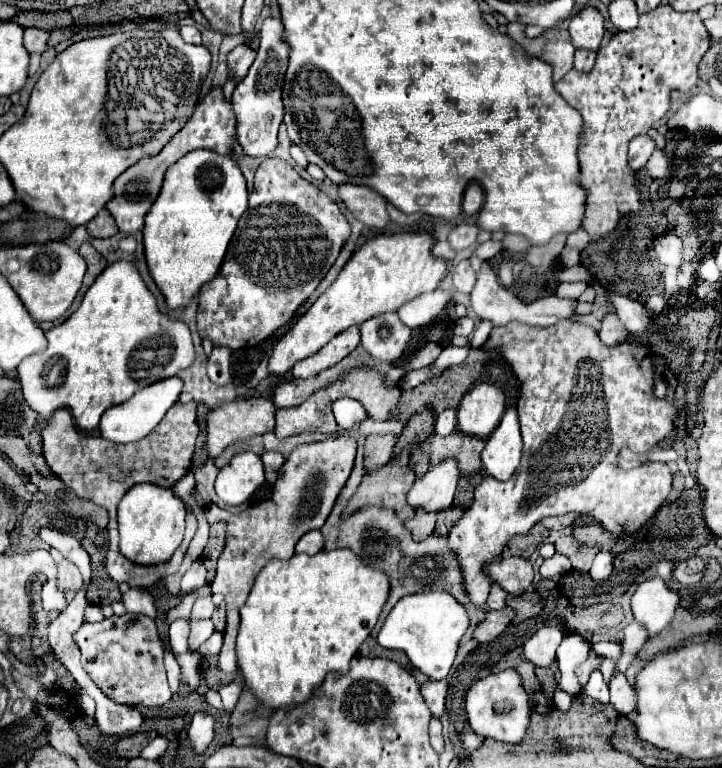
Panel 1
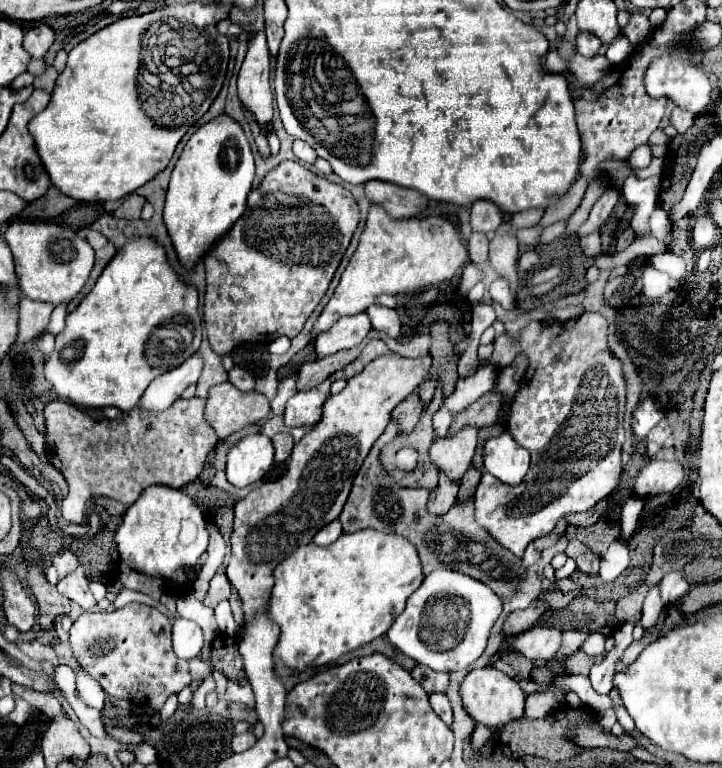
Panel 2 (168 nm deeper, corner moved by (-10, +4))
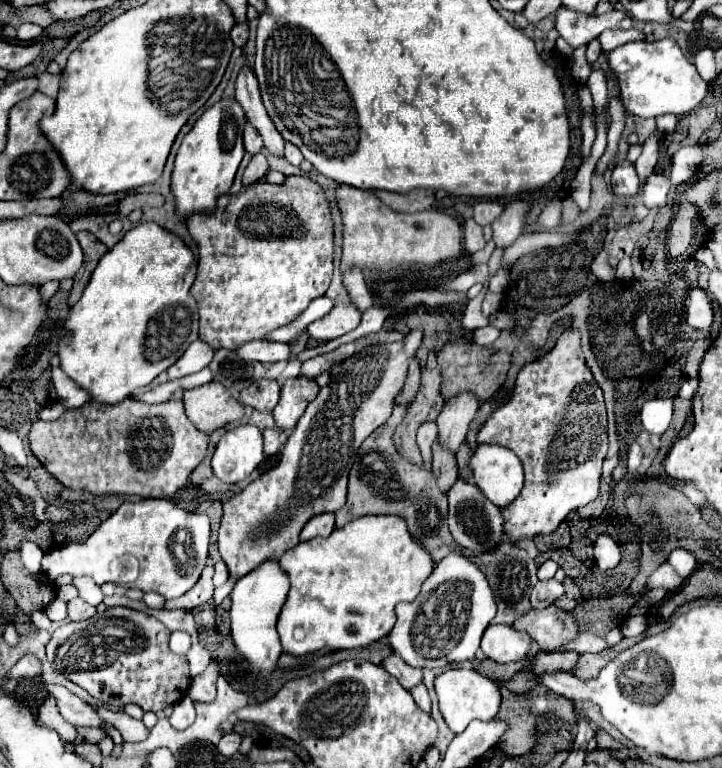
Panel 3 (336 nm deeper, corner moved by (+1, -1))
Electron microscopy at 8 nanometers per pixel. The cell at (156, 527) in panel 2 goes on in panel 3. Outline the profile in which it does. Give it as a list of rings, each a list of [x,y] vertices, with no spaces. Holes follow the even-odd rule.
[[[145,498],[135,504],[121,504],[101,526],[87,538],[83,544],[69,544],[59,550],[51,550],[43,556],[43,572],[49,578],[57,574],[71,576],[89,576],[95,584],[113,582],[123,588],[139,588],[143,592],[163,594],[167,600],[183,596],[187,590],[195,586],[201,576],[201,570],[207,560],[209,546],[209,518],[205,514],[195,514],[175,506],[171,500]]]

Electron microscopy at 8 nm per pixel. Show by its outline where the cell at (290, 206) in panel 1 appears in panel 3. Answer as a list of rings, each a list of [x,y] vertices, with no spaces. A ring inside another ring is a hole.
[[[285,176],[283,184],[269,184],[269,182],[253,182],[249,186],[243,186],[239,194],[225,194],[217,200],[217,210],[215,214],[211,214],[209,218],[189,218],[189,234],[197,244],[197,252],[199,252],[199,266],[197,266],[197,278],[191,286],[191,296],[197,300],[197,308],[199,308],[199,340],[207,342],[213,350],[219,348],[227,348],[227,350],[237,350],[241,344],[251,342],[251,340],[263,340],[267,334],[271,334],[273,330],[287,326],[289,322],[293,322],[315,298],[323,296],[329,282],[331,282],[331,274],[333,274],[333,250],[335,250],[335,240],[333,240],[333,216],[331,216],[331,208],[329,202],[325,198],[323,188],[305,178],[305,176]],[[283,224],[299,224],[297,230],[293,230],[289,236],[283,236]],[[249,234],[273,234],[271,238],[257,238],[257,236],[249,236]]]

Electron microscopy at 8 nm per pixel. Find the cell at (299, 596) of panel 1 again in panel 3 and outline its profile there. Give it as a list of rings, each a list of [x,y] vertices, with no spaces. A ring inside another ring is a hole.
[[[365,516],[333,530],[329,538],[299,542],[279,558],[289,576],[289,594],[277,618],[285,654],[295,658],[321,648],[363,648],[385,638],[395,624],[395,604],[413,602],[433,562],[417,544],[403,518]]]

